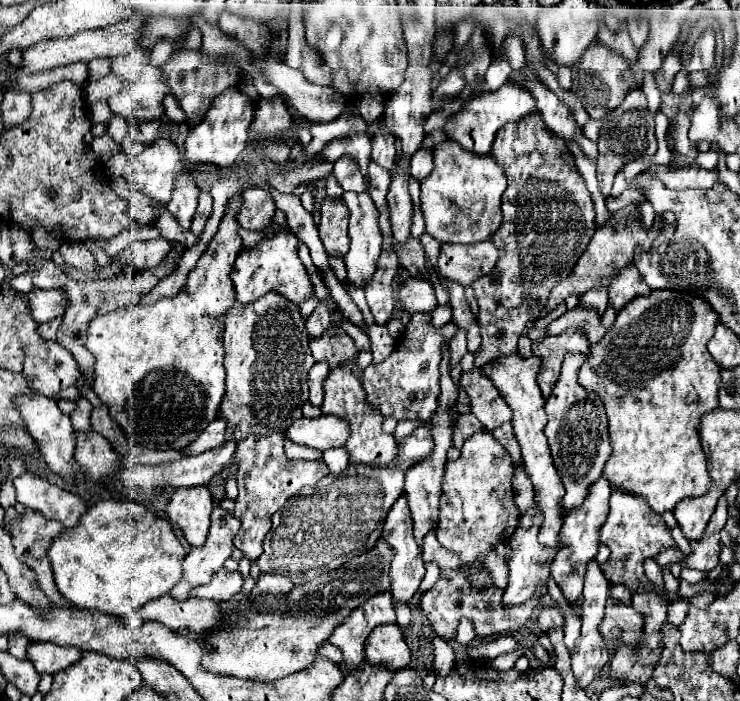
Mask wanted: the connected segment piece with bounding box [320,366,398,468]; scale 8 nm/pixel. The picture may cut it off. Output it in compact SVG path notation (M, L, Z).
M350 366L334 368L330 372L330 376L324 382L324 402L320 408L324 414L334 414L348 422L350 438L344 448L348 450L350 464L366 464L372 468L386 468L396 460L398 444L392 434L386 434L382 430L382 416L366 402L364 388L360 388L360 378L356 374L352 374Z

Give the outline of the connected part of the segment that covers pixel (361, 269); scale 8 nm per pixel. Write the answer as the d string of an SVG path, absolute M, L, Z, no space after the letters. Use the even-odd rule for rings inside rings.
M344 192L342 202L346 204L350 212L350 250L344 256L344 264L348 270L348 280L354 284L364 284L368 276L372 276L372 270L376 270L376 260L380 256L380 244L382 244L382 234L378 230L378 210L370 198L368 192Z

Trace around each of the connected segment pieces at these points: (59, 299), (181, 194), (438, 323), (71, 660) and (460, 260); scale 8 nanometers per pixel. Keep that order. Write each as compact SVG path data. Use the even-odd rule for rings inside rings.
M34 288L28 294L28 298L30 298L30 314L38 324L62 316L64 306L66 306L64 294L60 290L38 290L38 288Z
M180 180L180 184L176 184L176 192L172 192L170 202L166 204L168 212L178 220L182 230L190 230L192 224L192 216L196 212L198 206L198 186L192 180Z
M438 305L433 312L431 312L432 324L435 328L440 328L447 322L452 320L452 309L450 305Z
M30 642L28 646L28 660L40 674L56 674L72 664L76 664L82 656L82 650L76 646L58 646L52 642L36 644Z
M488 240L476 244L442 244L438 272L440 276L452 278L466 286L476 278L492 272L496 260L496 246Z

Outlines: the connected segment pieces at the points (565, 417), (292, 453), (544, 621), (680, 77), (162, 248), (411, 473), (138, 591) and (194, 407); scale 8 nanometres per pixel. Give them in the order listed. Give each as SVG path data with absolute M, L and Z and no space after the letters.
M568 352L564 356L560 378L552 386L552 394L546 400L548 424L546 424L544 432L550 442L550 452L552 452L556 470L560 472L560 478L566 488L564 512L582 504L582 500L588 492L588 486L600 478L604 464L612 452L604 404L596 392L592 392L592 390L588 392L588 388L584 388L578 382L578 370L586 362L586 358L588 358L588 354L574 354L574 352Z
M286 440L284 448L286 448L286 456L294 458L294 460L320 460L322 458L320 450L314 450L308 446L296 446L290 440Z
M542 608L536 624L538 624L538 630L540 630L542 634L546 634L548 630L562 626L562 624L564 624L564 616L562 616L556 608Z
M680 71L674 78L672 90L674 90L676 94L682 94L682 92L690 90L690 74L688 74L688 72Z
M156 238L156 240L134 240L126 250L116 254L116 260L120 264L130 264L142 270L142 268L152 268L162 262L162 258L172 250L172 244L166 238Z
M444 348L444 356L442 356L442 364L440 364L440 412L436 412L436 416L432 418L432 424L434 424L434 452L432 456L428 456L426 460L418 462L416 466L412 466L408 472L406 472L406 496L408 496L408 506L410 506L410 512L412 512L412 520L414 520L414 536L416 536L416 542L418 546L422 546L422 540L428 532L432 532L438 522L440 522L440 498L442 498L442 480L444 480L444 464L446 464L446 452L448 448L452 446L452 430L450 430L450 418L448 418L448 408L456 402L458 398L458 388L456 384L452 382L450 378L450 372L448 372L448 360L450 360L450 354L448 354L448 348Z
M98 500L80 518L78 526L62 530L50 544L48 558L52 562L54 580L60 594L76 608L96 610L110 616L128 616L140 610L146 602L170 592L182 576L182 562L186 548L176 536L168 518L150 512L144 504L134 500Z
M244 184L242 190L230 198L226 206L226 214L220 220L218 232L208 242L206 252L200 256L196 268L190 270L188 282L174 300L160 298L148 306L118 308L114 312L96 316L90 322L86 348L96 358L92 388L100 398L100 402L108 404L110 416L124 428L132 444L140 444L144 448L154 448L154 450L186 448L214 418L218 418L220 402L224 398L222 316L226 308L236 302L236 292L230 276L232 264L242 248L242 238L238 234L240 224L236 214L242 206L242 192L248 188L252 188L252 184Z

